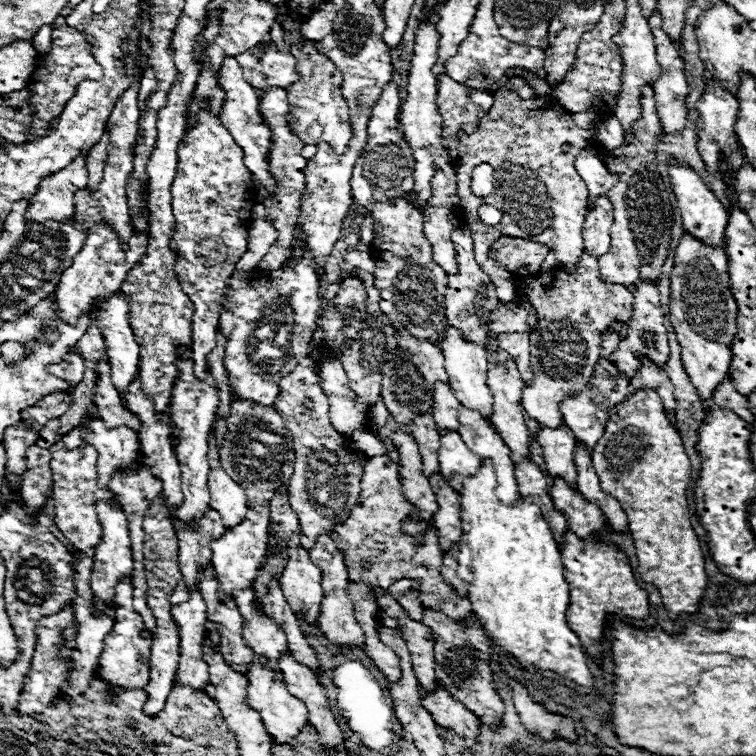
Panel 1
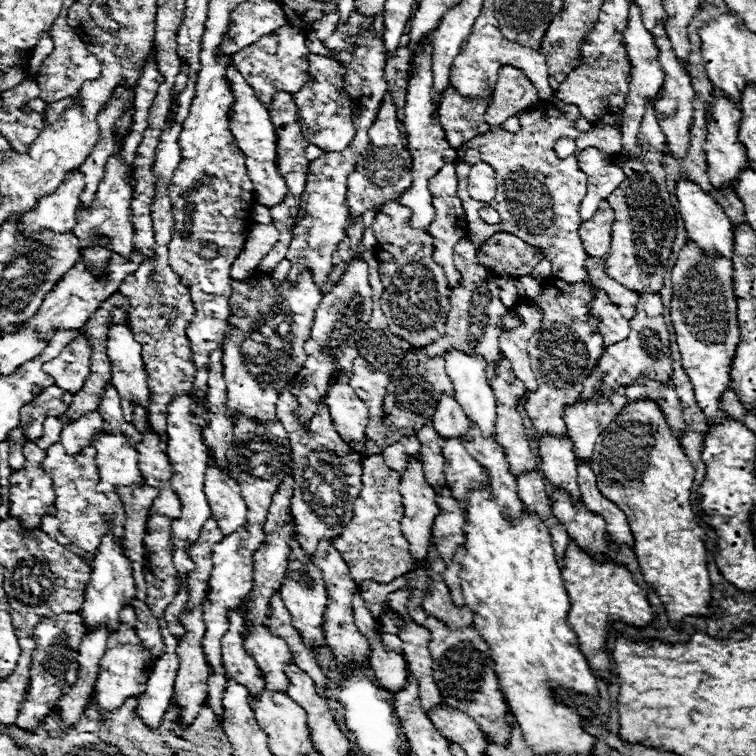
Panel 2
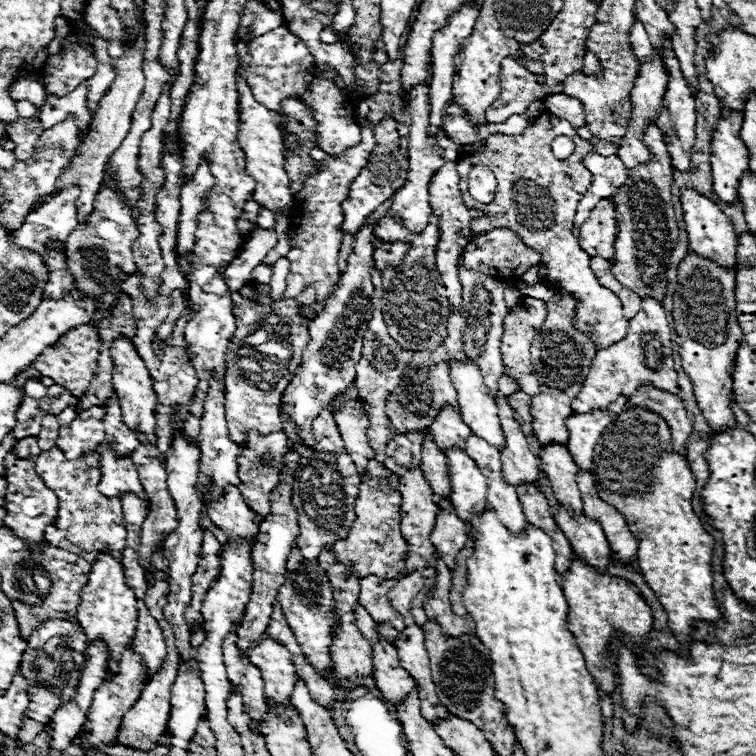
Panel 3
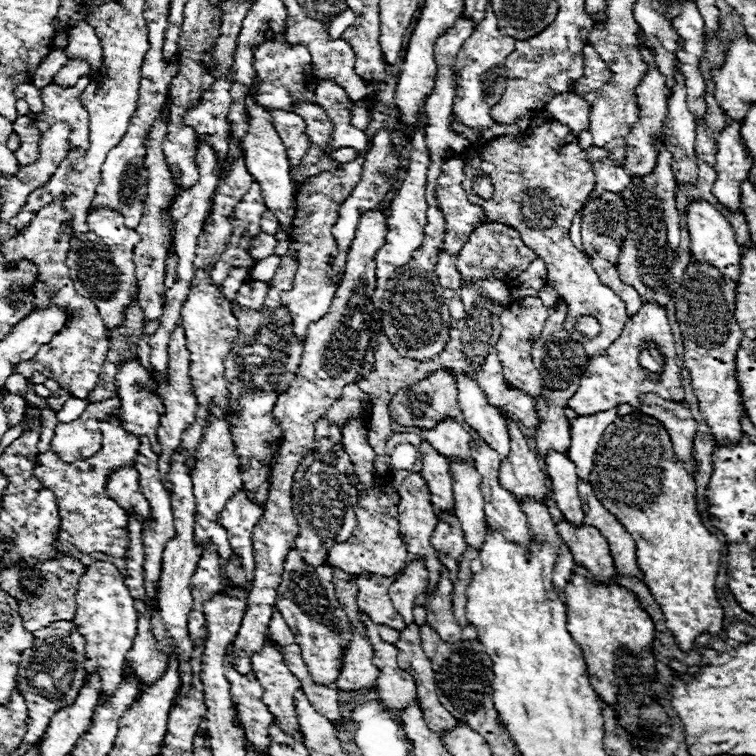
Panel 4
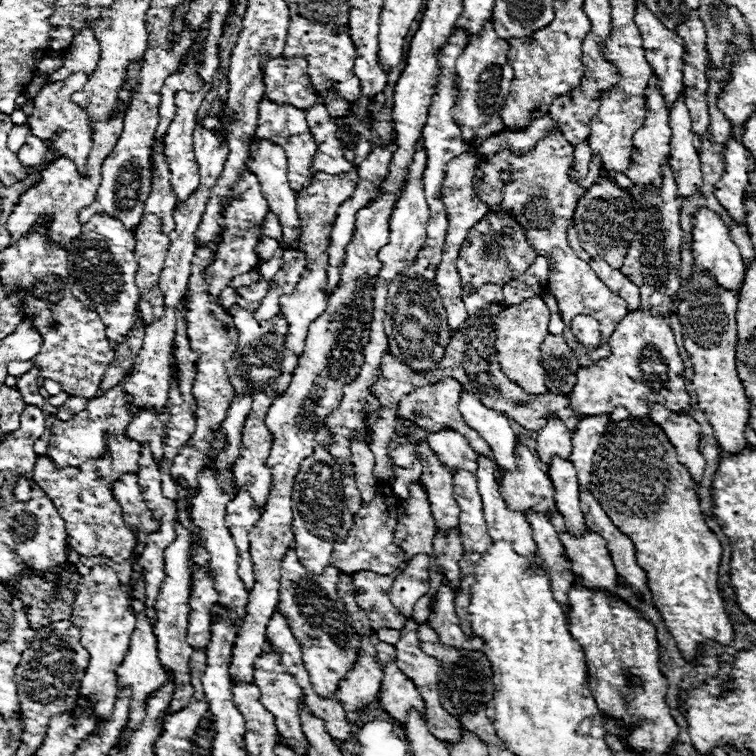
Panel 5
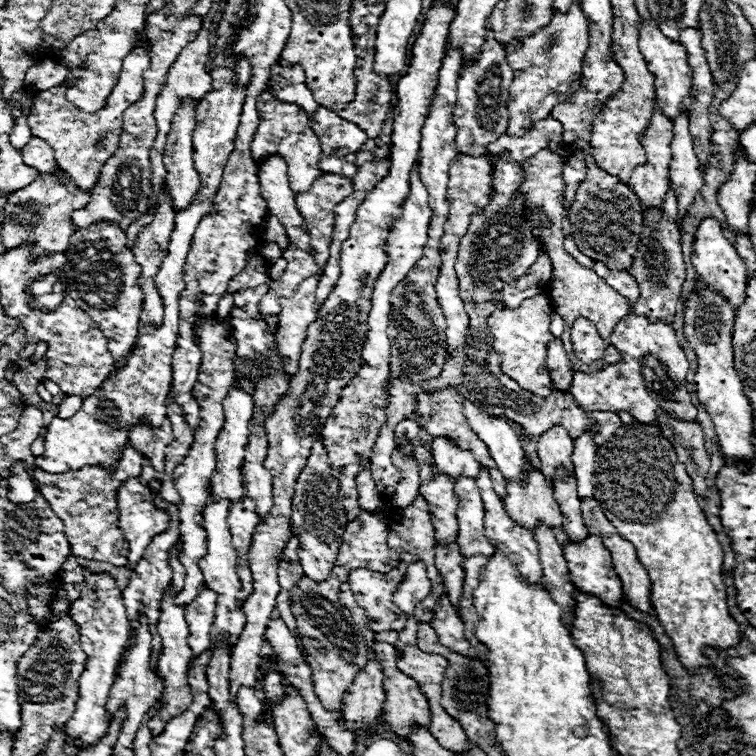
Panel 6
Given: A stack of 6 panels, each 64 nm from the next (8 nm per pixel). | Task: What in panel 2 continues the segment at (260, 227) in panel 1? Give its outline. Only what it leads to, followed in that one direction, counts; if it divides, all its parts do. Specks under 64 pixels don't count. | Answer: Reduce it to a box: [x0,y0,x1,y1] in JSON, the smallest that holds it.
[232,224,278,280]

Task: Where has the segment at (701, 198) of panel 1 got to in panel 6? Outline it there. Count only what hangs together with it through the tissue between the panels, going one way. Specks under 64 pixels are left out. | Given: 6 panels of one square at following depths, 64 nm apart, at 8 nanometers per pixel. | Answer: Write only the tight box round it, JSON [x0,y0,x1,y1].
[692,218,746,308]

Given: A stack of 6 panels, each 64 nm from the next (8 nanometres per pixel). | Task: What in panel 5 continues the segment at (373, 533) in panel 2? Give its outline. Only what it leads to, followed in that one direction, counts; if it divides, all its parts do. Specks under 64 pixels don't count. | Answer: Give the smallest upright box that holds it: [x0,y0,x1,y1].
[332,484,406,574]

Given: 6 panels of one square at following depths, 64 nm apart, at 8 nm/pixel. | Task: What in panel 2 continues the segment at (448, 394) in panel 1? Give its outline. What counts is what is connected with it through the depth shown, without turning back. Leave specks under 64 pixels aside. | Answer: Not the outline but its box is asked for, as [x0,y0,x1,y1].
[432,394,468,438]

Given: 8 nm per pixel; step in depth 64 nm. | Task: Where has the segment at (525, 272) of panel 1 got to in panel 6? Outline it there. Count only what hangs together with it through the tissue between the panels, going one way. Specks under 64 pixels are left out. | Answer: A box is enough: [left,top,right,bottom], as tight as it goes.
[456,152,540,302]

